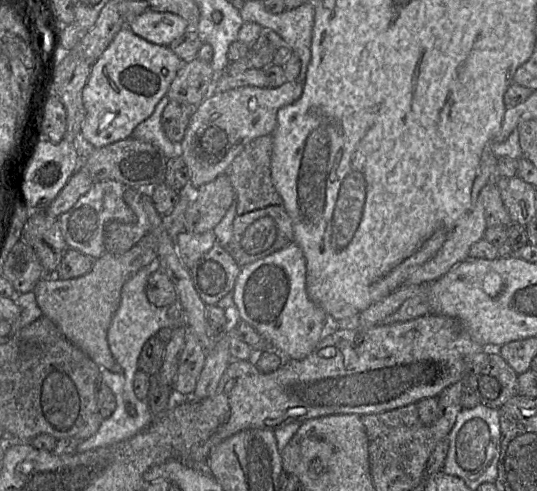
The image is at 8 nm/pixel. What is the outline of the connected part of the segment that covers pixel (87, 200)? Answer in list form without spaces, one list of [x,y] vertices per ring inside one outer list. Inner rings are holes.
[[[115,180],[94,182],[88,192],[82,195],[71,209],[58,217],[63,237],[70,249],[76,249],[97,259],[106,252],[104,228],[108,222],[135,222],[134,212],[123,200],[126,189],[125,185]]]

